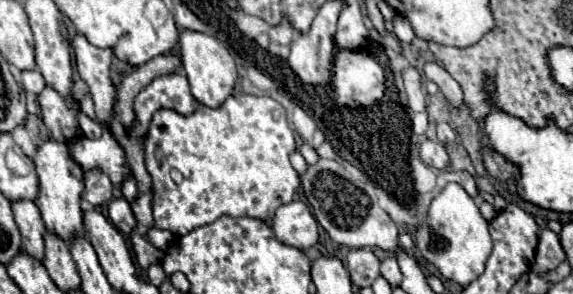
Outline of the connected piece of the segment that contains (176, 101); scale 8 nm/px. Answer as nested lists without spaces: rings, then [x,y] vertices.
[[[172,73],[156,77],[146,89],[142,89],[134,99],[134,127],[130,135],[134,139],[144,139],[148,135],[150,119],[158,109],[172,109],[180,115],[192,115],[198,109],[198,101],[190,93],[186,75]]]

